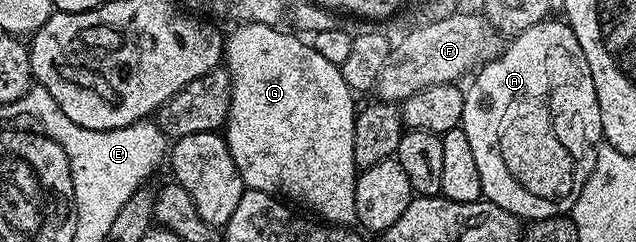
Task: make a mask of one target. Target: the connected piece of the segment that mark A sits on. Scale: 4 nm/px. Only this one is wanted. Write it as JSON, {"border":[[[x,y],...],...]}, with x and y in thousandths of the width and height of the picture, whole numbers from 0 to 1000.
{"border":[[[885,79],[854,83],[849,99],[833,107],[832,120],[807,145],[802,174],[805,186],[800,198],[797,186],[786,227],[766,252],[741,318],[741,331],[744,326],[742,351],[734,351],[730,384],[723,525],[728,529],[733,570],[739,583],[745,674],[752,682],[752,736],[758,736],[759,822],[769,826],[772,843],[780,843],[789,868],[818,897],[819,913],[824,917],[851,909],[866,893],[884,893],[898,880],[903,835],[909,835],[909,802],[915,802],[915,769],[921,769],[921,736],[928,736],[928,702],[934,702],[934,653],[940,603],[950,579],[950,508],[940,438],[940,388],[934,372],[934,322],[928,306],[928,273],[921,260],[921,223],[915,223],[915,190],[909,190],[909,157],[903,157],[899,112]]]}

